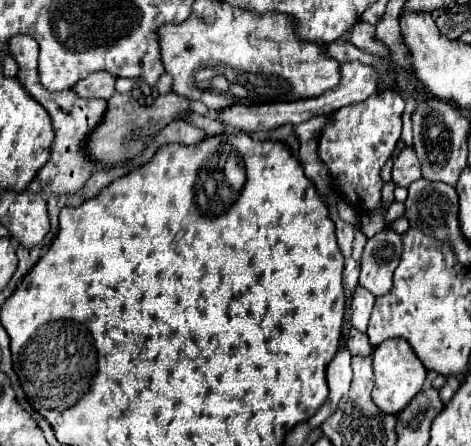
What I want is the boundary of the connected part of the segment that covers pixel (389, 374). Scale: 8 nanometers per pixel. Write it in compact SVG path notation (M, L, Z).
M401 339L383 341L381 345L375 347L371 357L373 357L373 369L375 369L373 401L385 413L399 413L421 391L421 387L425 383L427 369L419 361L419 357L413 353L413 349L407 345L407 341L401 341Z

